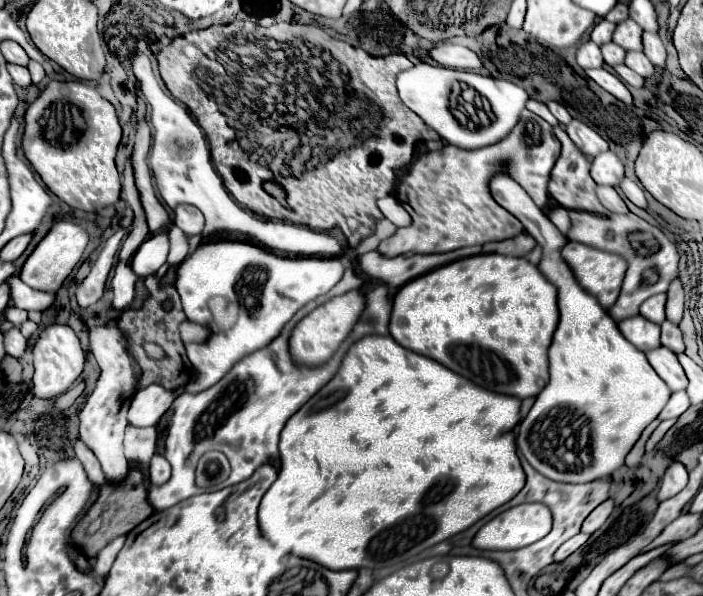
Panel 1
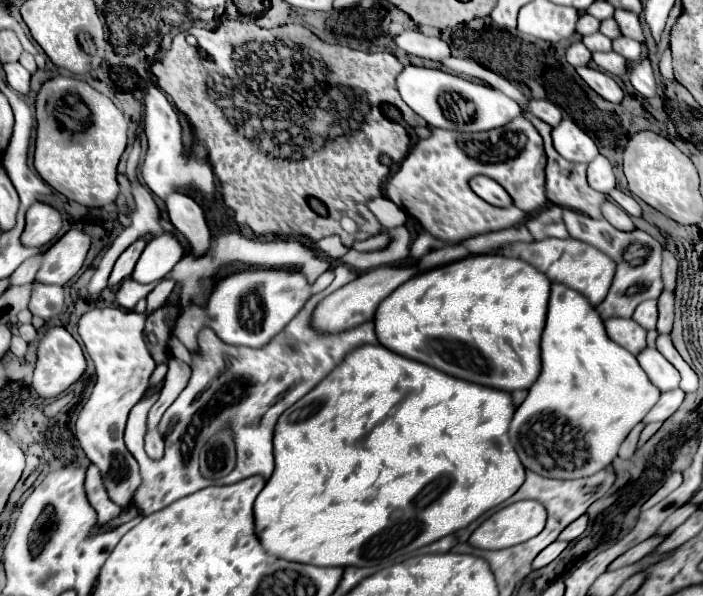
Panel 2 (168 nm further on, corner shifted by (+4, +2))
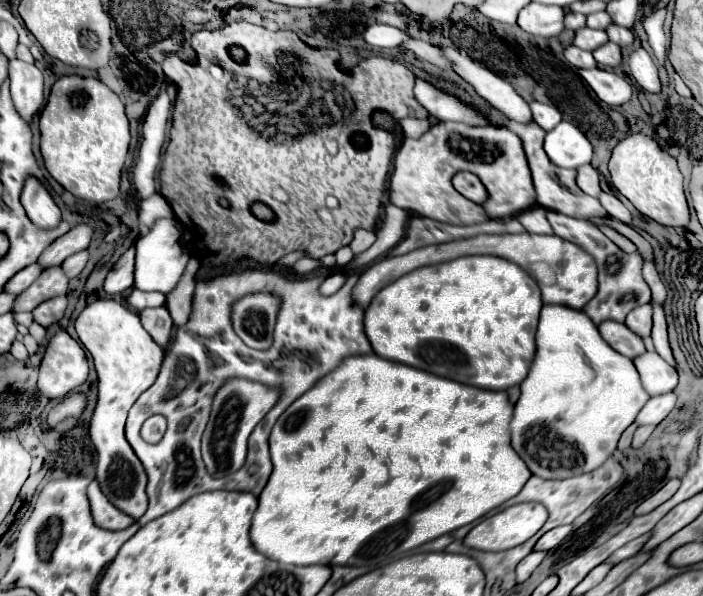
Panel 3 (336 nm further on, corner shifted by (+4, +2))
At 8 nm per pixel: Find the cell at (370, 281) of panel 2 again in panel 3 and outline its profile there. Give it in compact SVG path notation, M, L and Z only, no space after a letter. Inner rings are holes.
M520 233L520 235L476 235L470 239L458 239L458 241L448 241L440 245L428 245L414 249L406 255L400 257L386 257L378 263L374 263L368 271L360 275L358 285L354 287L354 299L362 307L368 307L372 297L382 291L386 285L394 283L398 277L424 267L424 265L434 265L434 263L444 263L452 261L464 255L496 255L502 259L508 259L516 265L520 265L530 277L536 279L540 291L542 291L542 301L546 305L564 305L570 309L582 309L598 291L598 269L594 259L580 249L578 245L564 241L556 235L532 235L532 233Z

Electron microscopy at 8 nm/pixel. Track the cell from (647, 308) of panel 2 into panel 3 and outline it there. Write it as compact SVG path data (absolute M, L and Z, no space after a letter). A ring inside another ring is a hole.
M642 305L642 307L632 309L624 323L626 323L626 327L630 331L636 331L642 339L648 337L650 329L652 329L652 307L650 305Z

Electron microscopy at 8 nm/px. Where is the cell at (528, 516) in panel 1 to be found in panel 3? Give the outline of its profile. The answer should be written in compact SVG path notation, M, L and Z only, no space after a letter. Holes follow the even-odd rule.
M540 503L512 505L480 521L466 537L464 545L480 551L506 551L530 539L548 519Z

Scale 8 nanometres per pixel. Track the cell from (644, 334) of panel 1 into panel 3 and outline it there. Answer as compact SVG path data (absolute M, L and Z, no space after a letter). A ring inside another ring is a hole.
M604 321L598 325L598 331L602 335L602 339L620 355L628 357L628 359L636 359L638 355L642 355L644 343L642 339L632 333L624 323L616 323L616 321Z

